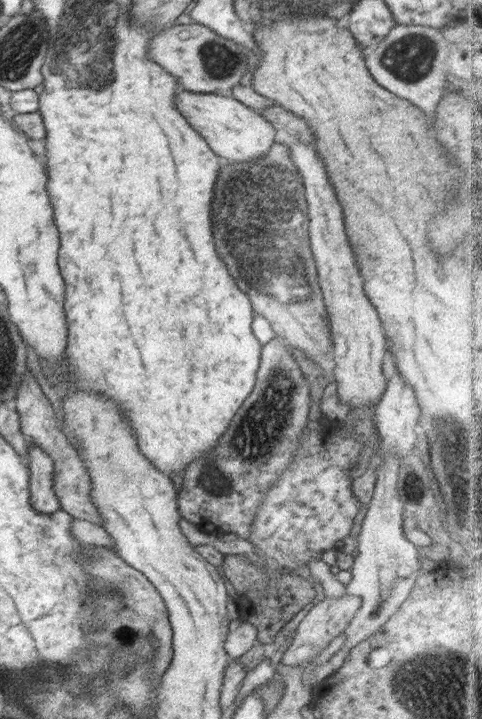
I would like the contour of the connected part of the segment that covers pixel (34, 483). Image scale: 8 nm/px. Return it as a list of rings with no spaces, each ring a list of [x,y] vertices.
[[[28,440],[28,467],[31,471],[30,502],[42,514],[52,514],[61,509],[60,501],[54,490],[54,463],[38,443]]]

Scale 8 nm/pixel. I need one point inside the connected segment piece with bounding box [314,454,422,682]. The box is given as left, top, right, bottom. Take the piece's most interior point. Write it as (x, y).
(384, 572)

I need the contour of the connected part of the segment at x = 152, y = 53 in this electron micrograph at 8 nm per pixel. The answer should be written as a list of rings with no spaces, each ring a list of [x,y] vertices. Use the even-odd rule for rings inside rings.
[[[196,22],[181,25],[173,23],[160,29],[151,38],[147,55],[174,76],[181,90],[193,93],[231,96],[231,88],[240,84],[240,79],[248,70],[248,49]]]

